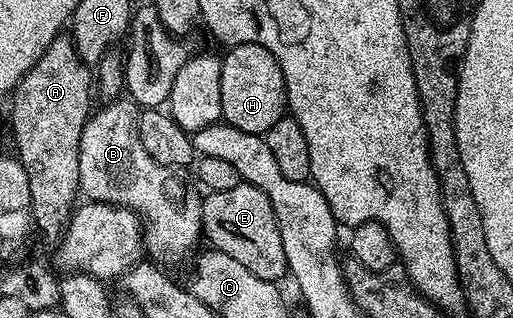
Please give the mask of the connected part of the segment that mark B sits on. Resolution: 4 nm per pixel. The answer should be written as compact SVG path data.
M115 97L104 103L107 104L88 118L85 129L79 133L78 190L84 191L90 202L128 207L142 217L145 220L143 246L152 260L190 256L200 246L203 235L200 192L187 184L183 176L186 174L180 168L157 165L145 153L145 145L141 145L141 136L137 134L141 110L138 103L127 97Z

